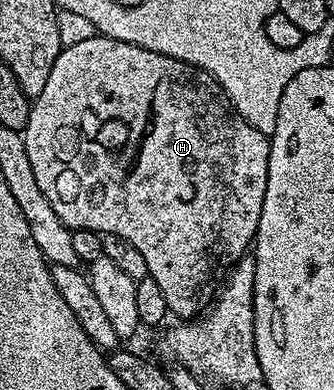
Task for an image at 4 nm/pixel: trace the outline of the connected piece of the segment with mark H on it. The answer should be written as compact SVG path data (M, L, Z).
M96 36L79 44L71 44L61 49L55 60L55 68L51 68L51 76L47 76L43 92L32 99L23 133L35 180L43 196L47 196L47 204L55 208L55 216L59 216L59 220L63 220L63 224L71 231L90 230L100 235L123 236L123 240L127 240L127 244L131 244L143 256L148 278L159 284L163 300L167 300L167 308L174 319L192 320L198 317L215 297L213 277L217 274L217 266L221 272L228 271L233 263L246 257L253 245L259 228L259 216L263 212L263 196L267 196L270 135L251 128L247 120L231 109L217 81L206 70L188 66L171 56L163 56L135 44L127 44L123 40Z

